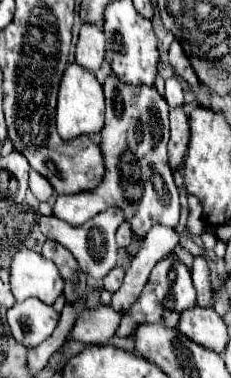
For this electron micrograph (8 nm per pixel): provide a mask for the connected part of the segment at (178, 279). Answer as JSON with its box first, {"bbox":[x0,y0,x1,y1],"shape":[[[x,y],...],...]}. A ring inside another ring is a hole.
{"bbox":[117,254,195,336],"shape":[[[169,254],[155,264],[139,300],[121,316],[117,336],[131,336],[135,326],[143,322],[163,322],[167,326],[177,326],[179,312],[191,306],[195,306],[195,288],[191,280],[191,270],[181,260],[177,260],[175,254]]]}

